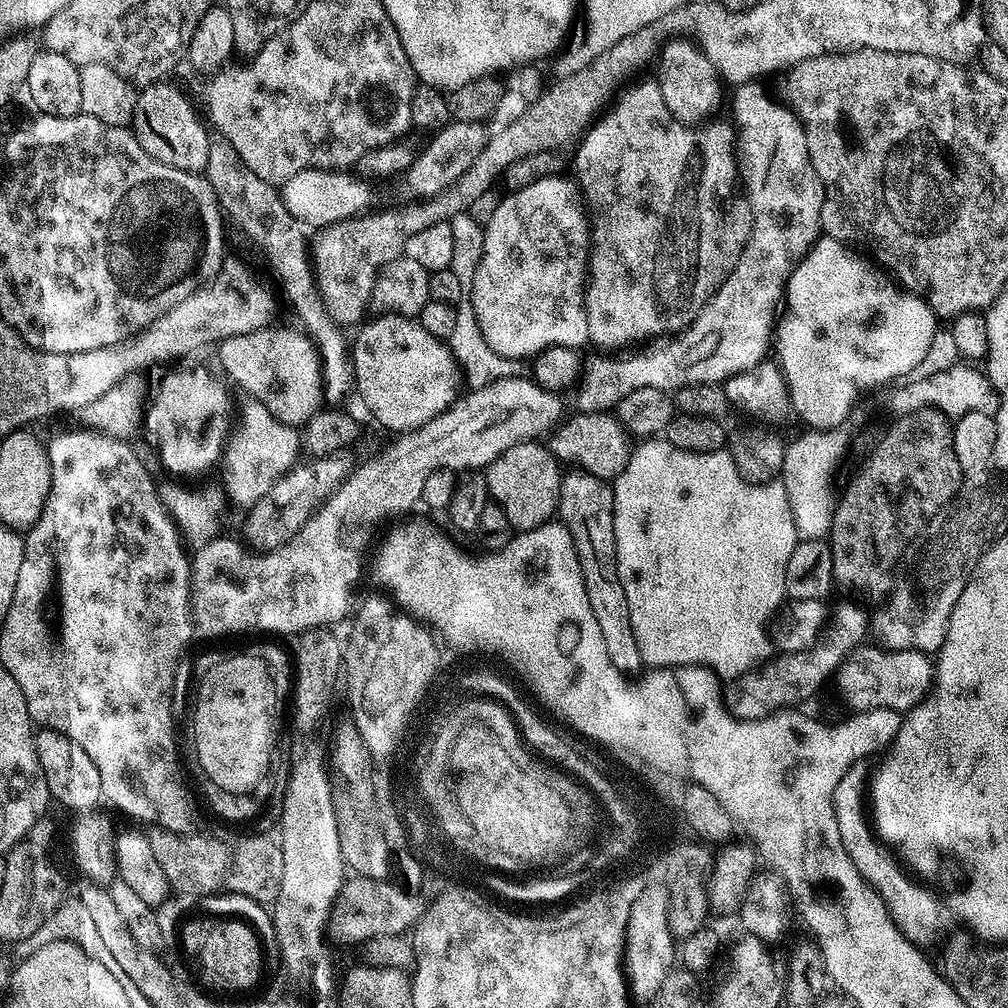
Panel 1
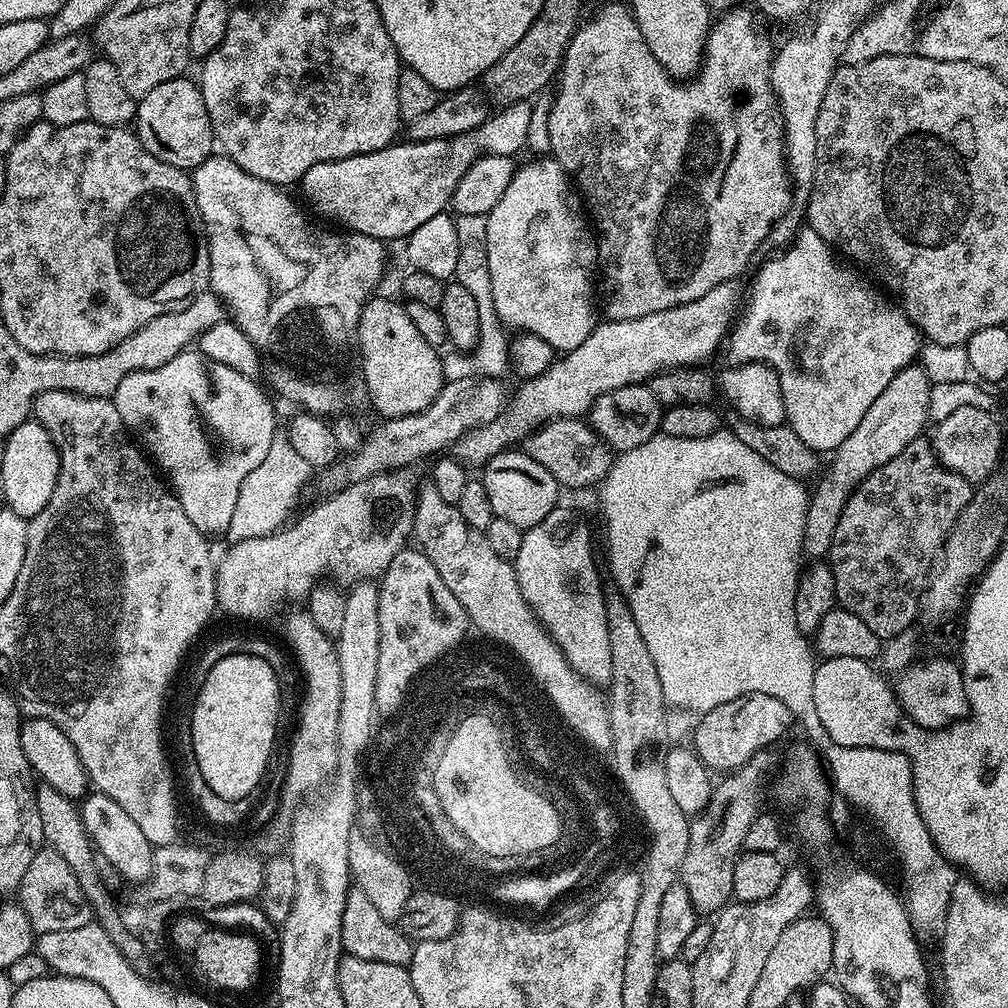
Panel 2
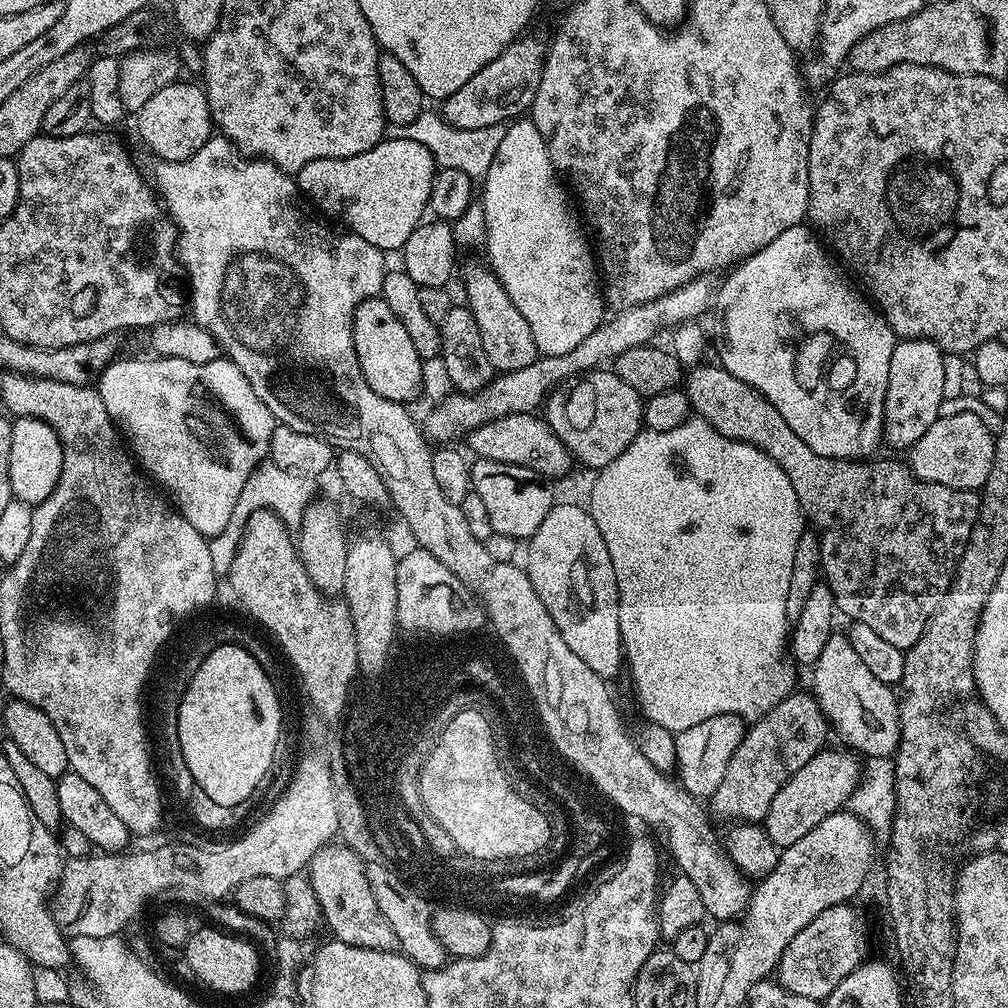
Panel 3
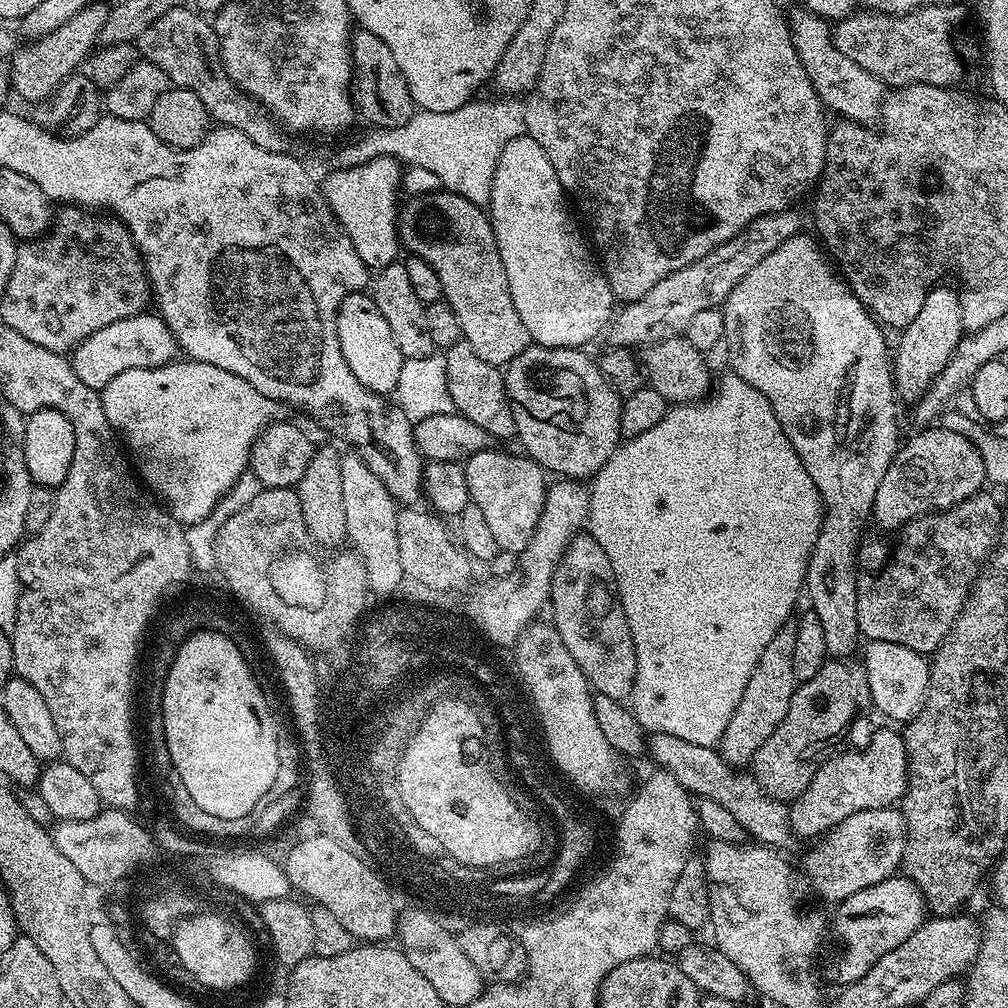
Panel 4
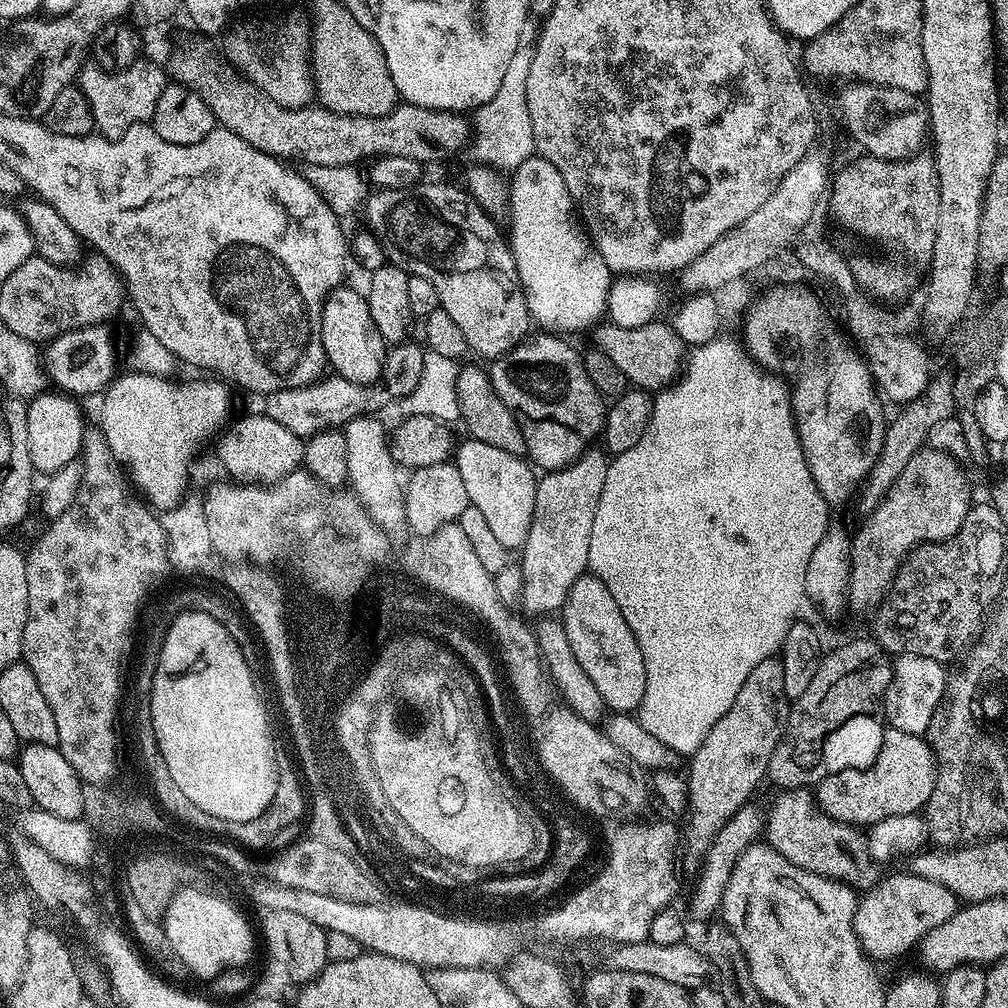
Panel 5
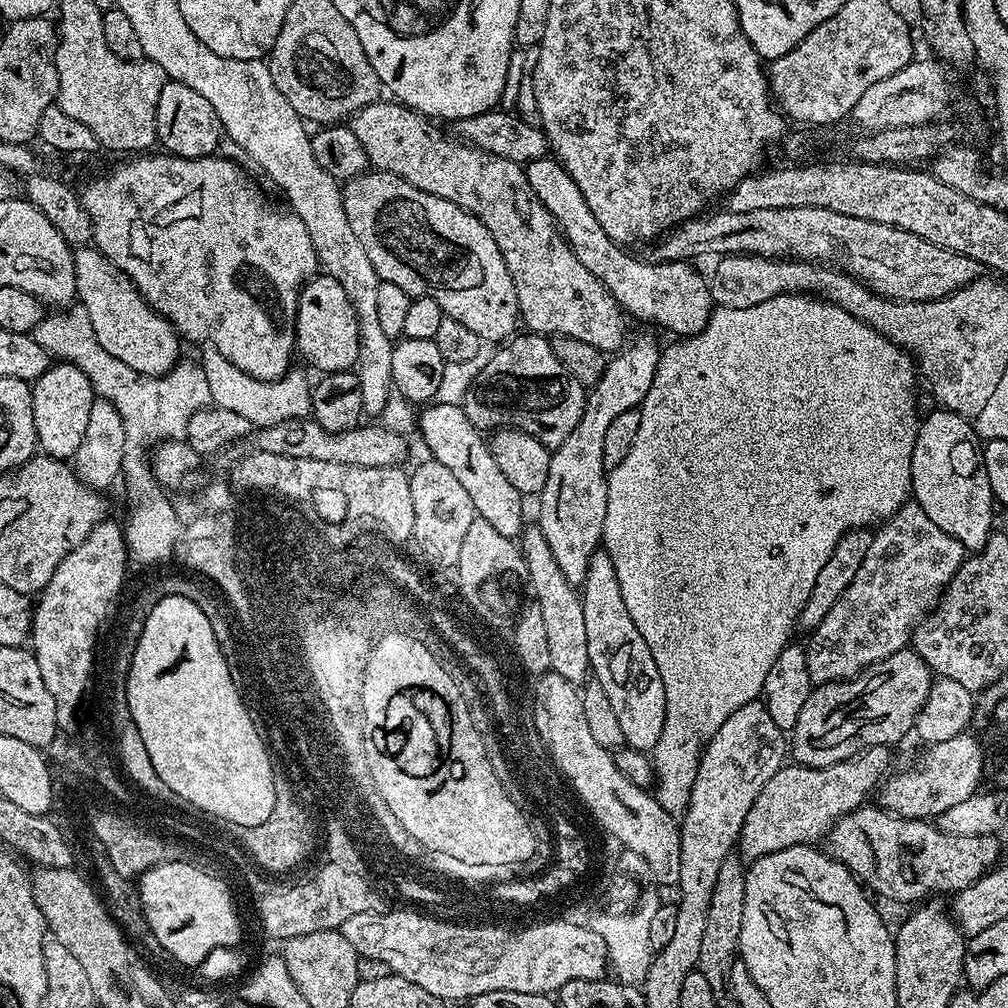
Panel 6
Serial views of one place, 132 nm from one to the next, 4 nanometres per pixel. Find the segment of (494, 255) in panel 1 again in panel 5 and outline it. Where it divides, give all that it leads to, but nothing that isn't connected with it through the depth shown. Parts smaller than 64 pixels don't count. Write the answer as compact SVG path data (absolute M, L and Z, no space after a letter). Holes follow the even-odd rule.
M535 154L514 169L510 187L510 247L520 284L524 287L529 317L552 334L591 329L605 315L614 273L592 245L578 219L570 190L566 190L566 182L562 182L562 174L558 174L546 158Z

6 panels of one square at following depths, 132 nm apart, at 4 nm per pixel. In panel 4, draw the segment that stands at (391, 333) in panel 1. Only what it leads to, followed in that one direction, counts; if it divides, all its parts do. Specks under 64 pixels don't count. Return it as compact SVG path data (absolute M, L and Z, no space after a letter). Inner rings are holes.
M364 290L348 293L342 306L338 306L336 333L342 346L342 358L346 358L346 366L350 366L354 378L377 396L387 397L395 393L405 358L394 343L390 325L386 318L382 318L382 310L378 310L378 302L374 302L371 294Z

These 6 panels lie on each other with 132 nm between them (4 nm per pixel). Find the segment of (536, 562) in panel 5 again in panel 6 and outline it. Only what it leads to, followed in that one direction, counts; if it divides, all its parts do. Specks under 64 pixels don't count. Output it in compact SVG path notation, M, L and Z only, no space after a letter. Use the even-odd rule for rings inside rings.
M636 336L633 340L631 337L630 342L625 343L624 347L605 363L602 378L598 378L598 382L587 389L582 418L578 418L578 426L570 430L570 438L566 438L566 442L562 442L562 446L558 446L552 452L550 475L546 477L546 486L542 486L538 497L540 503L538 526L546 536L546 543L550 546L558 566L562 568L566 582L573 586L583 585L586 570L590 566L590 558L601 547L604 538L608 472L602 462L602 445L606 442L606 430L610 422L618 418L618 414L626 414L626 410L631 408L639 409L646 394L651 392L661 351L661 345L656 345L656 340L652 336Z

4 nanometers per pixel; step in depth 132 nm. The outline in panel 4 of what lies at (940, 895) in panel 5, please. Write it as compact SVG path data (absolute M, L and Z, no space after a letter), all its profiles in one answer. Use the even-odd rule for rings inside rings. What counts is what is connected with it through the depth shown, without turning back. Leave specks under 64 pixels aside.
M903 874L886 878L866 890L858 890L858 894L850 894L850 898L835 905L834 912L836 936L843 951L832 976L840 986L858 982L882 954L890 954L894 946L902 946L902 942L906 942L906 938L910 938L926 919L924 895L916 883Z

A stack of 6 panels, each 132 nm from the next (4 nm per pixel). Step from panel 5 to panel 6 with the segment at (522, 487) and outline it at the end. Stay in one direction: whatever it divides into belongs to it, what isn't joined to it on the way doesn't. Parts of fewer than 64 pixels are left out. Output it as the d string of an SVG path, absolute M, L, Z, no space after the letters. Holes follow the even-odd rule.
M433 403L424 410L418 418L418 436L424 439L428 447L427 455L433 460L442 462L462 482L466 494L470 494L470 502L474 502L474 510L479 519L490 522L498 534L516 538L524 531L525 497L502 474L498 462L494 462L494 454L490 454L488 440L481 429L472 425L470 418L466 418L463 407L459 404L448 405Z

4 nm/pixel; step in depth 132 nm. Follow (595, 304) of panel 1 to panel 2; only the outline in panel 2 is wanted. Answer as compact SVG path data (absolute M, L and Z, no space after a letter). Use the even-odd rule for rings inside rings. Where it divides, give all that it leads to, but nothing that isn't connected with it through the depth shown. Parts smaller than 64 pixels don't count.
M625 3L602 5L597 10L596 17L577 30L568 43L558 73L560 89L557 90L556 97L552 100L552 109L548 112L548 144L552 147L551 155L554 159L564 167L565 172L574 177L575 187L586 201L591 223L598 233L602 280L604 276L604 288L608 291L607 319L629 320L642 318L642 314L654 314L658 310L670 310L674 306L694 302L702 298L702 294L710 294L714 286L735 281L735 276L751 262L752 255L760 247L765 247L773 226L793 207L794 185L788 174L784 116L780 113L780 103L772 89L774 44L760 33L760 24L756 21L757 13L749 8L732 8L715 21L704 47L704 62L700 65L699 72L687 82L673 80L671 74L660 65L658 58L654 58L650 46L646 46L638 30L631 7Z

